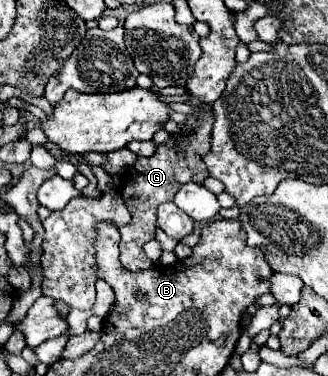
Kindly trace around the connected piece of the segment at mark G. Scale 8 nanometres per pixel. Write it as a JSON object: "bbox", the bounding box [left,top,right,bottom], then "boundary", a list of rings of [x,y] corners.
{"bbox":[120,97,214,273],"boundary":[[[192,97],[190,105],[194,113],[184,123],[186,129],[192,131],[190,137],[176,137],[170,145],[158,145],[156,153],[152,157],[138,157],[136,165],[130,169],[130,173],[124,177],[124,185],[120,187],[120,195],[126,203],[126,207],[132,213],[132,221],[126,227],[120,227],[120,263],[124,269],[130,269],[132,273],[150,269],[154,263],[144,253],[144,243],[154,237],[156,231],[156,209],[162,203],[168,203],[174,199],[176,189],[188,181],[202,183],[208,177],[206,165],[202,161],[202,155],[210,151],[210,131],[214,123],[214,113],[202,113],[198,109],[198,99]]]}

